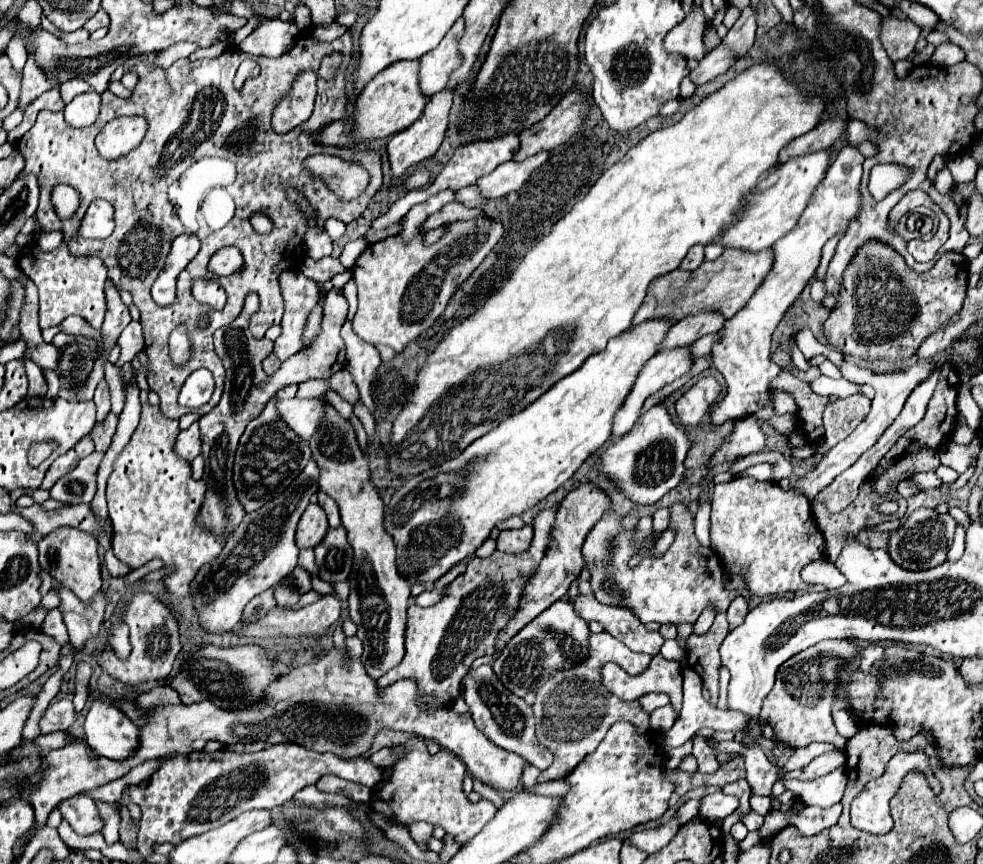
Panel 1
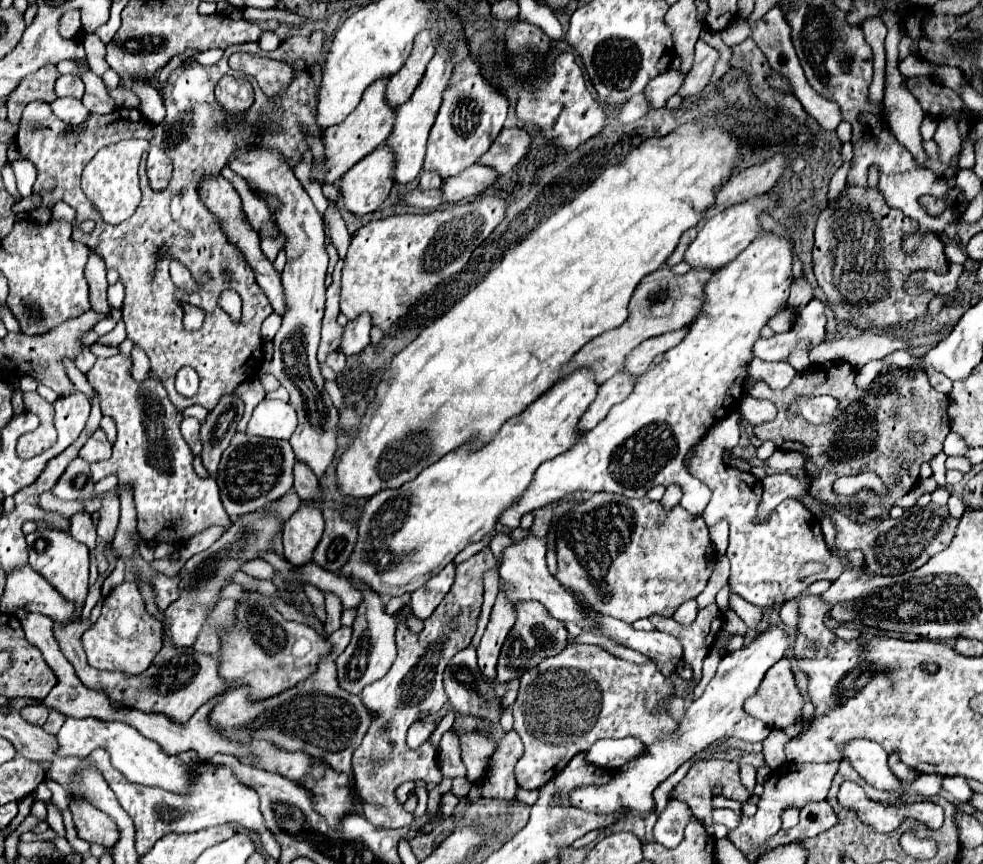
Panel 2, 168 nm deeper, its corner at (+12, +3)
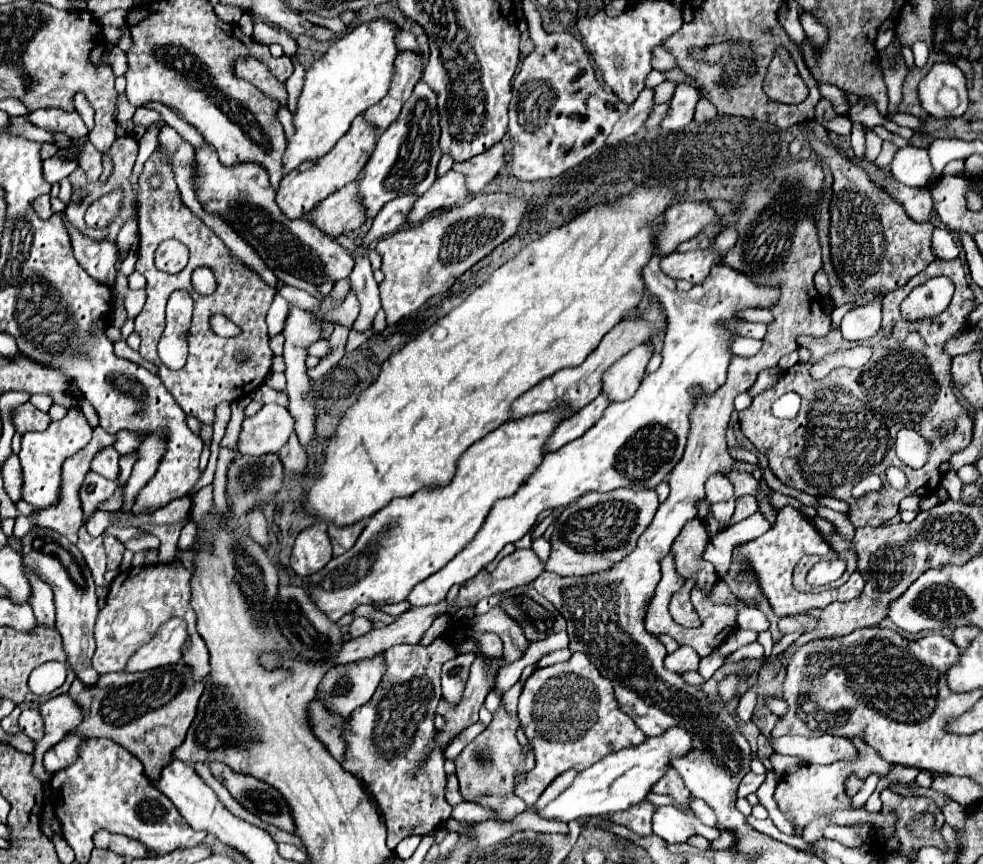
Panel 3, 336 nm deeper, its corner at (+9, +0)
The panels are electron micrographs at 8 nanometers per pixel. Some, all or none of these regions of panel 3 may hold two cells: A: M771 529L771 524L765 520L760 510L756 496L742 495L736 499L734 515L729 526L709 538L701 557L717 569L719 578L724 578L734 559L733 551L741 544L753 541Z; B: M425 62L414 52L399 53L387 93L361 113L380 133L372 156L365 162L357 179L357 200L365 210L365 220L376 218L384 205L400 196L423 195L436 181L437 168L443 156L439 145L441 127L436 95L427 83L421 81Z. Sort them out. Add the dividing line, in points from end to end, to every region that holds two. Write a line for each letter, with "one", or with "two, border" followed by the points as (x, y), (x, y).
A: two, border (759, 510), (744, 518), (729, 526)
B: two, border (420, 79), (401, 106), (397, 117), (380, 133)

